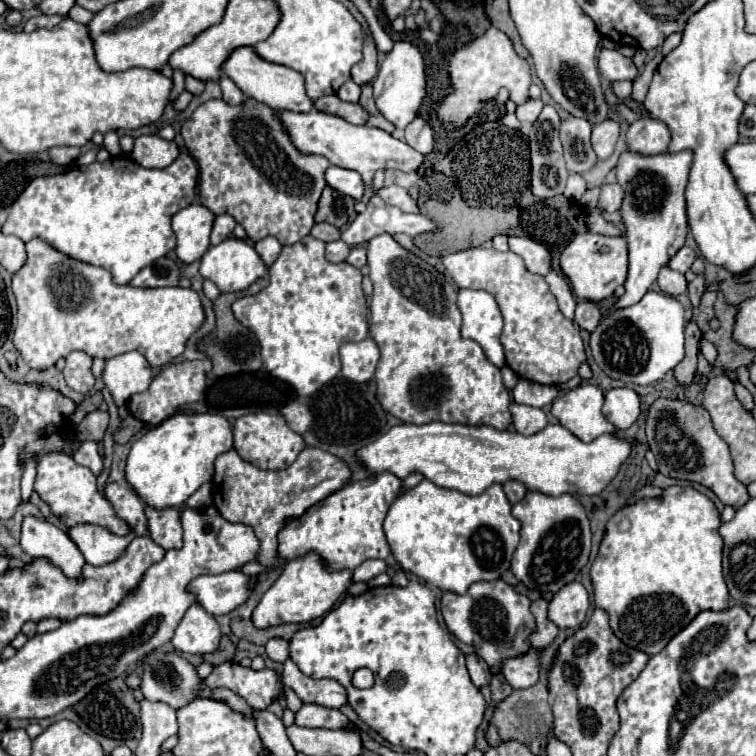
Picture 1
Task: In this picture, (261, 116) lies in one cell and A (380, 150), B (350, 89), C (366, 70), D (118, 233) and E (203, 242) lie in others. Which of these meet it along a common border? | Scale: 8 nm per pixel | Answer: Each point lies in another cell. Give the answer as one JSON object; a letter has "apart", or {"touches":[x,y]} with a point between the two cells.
{"A":{"touches":[297,147]},"B":"apart","C":"apart","D":{"touches":[196,164]},"E":{"touches":[206,207]}}

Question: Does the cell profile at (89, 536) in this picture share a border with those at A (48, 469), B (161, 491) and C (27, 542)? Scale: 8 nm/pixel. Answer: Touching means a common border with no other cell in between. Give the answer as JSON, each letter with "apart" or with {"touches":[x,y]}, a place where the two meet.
{"A":{"touches":[101,527]},"B":"apart","C":{"touches":[75,545]}}

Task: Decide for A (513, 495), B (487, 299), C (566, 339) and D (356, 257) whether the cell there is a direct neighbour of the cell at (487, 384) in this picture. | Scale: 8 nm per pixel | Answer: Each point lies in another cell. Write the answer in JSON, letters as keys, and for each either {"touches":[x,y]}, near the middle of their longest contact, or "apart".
{"A":"apart","B":{"touches":[479,345]},"C":{"touches":[453,284]},"D":{"touches":[366,255]}}

